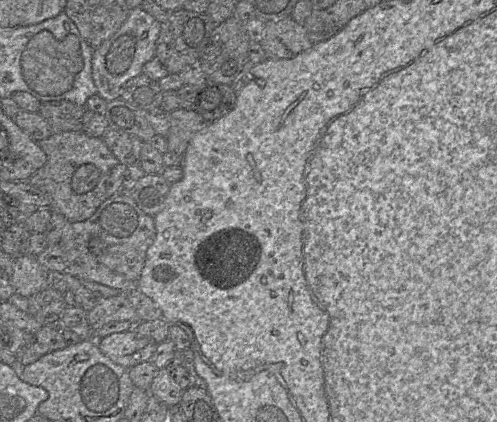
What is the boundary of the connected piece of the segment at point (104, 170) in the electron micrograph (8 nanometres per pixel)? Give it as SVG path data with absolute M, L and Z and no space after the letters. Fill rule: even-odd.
M53 132L49 137L38 142L46 154L46 163L37 170L29 182L50 196L50 209L62 214L69 222L89 219L108 198L106 182L112 169L119 163L102 137L92 137L85 132Z

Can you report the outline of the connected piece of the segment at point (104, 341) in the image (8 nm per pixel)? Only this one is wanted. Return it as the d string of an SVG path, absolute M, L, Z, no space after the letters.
M132 328L98 339L97 344L106 357L130 369L140 363L151 361L159 343Z

